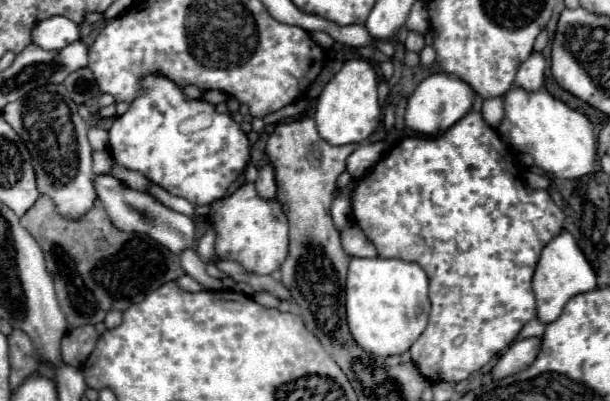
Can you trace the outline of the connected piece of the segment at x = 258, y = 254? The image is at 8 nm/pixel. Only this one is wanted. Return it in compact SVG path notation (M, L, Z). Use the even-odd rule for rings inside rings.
M245 183L233 195L211 203L209 221L217 229L215 253L221 259L239 261L251 273L257 275L273 273L275 269L281 267L281 263L287 257L289 245L287 217L275 199L273 201L261 199L253 183Z

